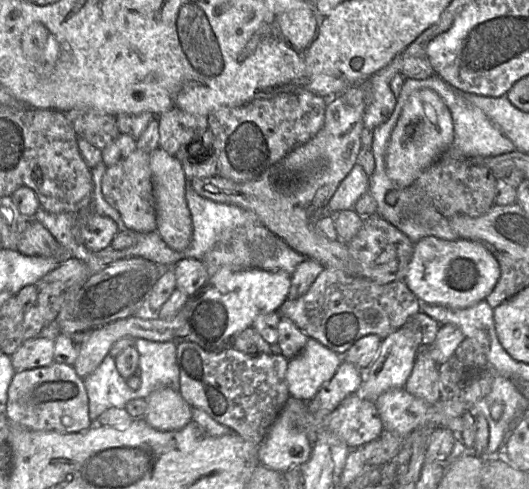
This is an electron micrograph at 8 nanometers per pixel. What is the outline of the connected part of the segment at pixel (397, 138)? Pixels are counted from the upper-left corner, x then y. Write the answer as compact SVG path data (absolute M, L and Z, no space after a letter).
M431 89L415 91L403 106L391 133L385 158L388 177L400 188L413 184L424 170L452 148L453 141L453 120L443 99Z

